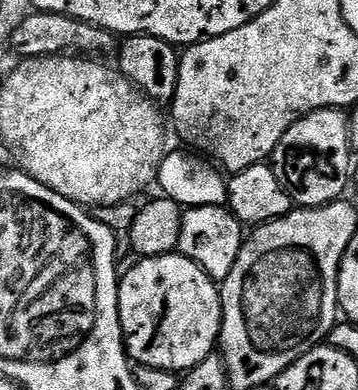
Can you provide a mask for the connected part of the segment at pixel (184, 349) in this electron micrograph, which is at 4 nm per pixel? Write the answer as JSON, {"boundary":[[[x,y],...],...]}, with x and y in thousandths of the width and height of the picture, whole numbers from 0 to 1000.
{"boundary":[[[506,649],[422,654],[383,667],[363,697],[338,708],[330,731],[330,821],[352,908],[388,941],[522,956],[559,926],[601,908],[620,856],[620,759],[601,718],[575,692]]]}

